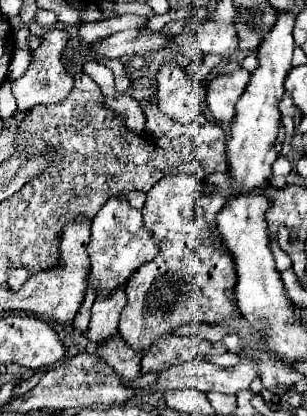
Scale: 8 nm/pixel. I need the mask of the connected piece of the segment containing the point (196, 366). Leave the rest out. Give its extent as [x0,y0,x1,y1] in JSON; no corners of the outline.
[155,360,259,394]

